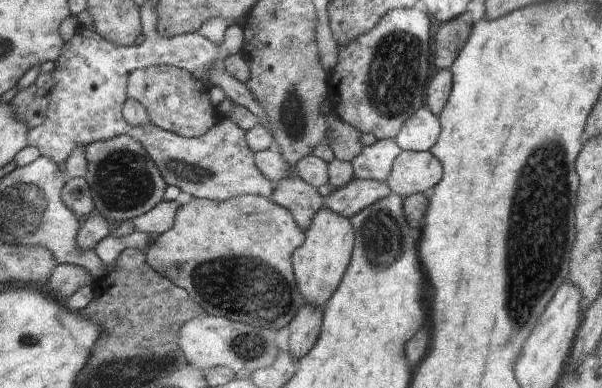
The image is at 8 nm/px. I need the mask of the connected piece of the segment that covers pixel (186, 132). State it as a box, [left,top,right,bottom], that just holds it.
[126,66,222,138]

